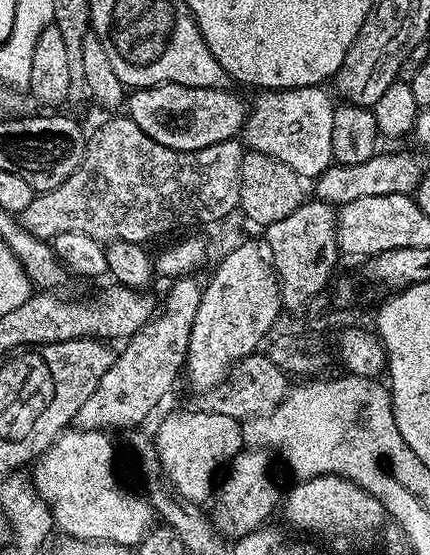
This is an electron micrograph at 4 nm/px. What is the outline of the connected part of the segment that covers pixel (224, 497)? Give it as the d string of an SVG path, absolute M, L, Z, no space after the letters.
M243 450L234 456L229 464L225 465L220 479L216 484L216 499L213 501L212 520L219 529L227 528L230 532L237 534L255 532L257 528L263 527L266 520L274 512L274 507L279 507L280 492L274 485L274 476L270 473L271 453L266 450L254 450L249 452Z

